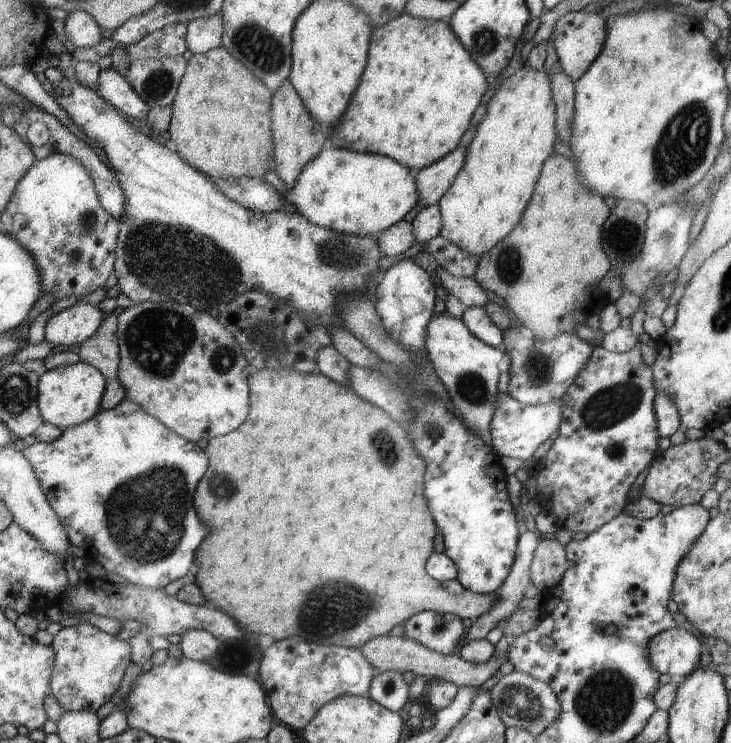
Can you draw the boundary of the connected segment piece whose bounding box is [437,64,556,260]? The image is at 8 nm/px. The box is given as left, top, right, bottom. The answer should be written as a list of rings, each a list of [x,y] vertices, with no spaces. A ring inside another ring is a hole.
[[[524,64],[497,85],[485,109],[485,118],[475,127],[471,142],[465,149],[464,161],[449,188],[438,200],[441,215],[439,235],[455,243],[462,251],[477,257],[489,252],[521,218],[525,204],[533,192],[543,161],[553,153],[556,128],[555,105],[550,91],[548,74]]]

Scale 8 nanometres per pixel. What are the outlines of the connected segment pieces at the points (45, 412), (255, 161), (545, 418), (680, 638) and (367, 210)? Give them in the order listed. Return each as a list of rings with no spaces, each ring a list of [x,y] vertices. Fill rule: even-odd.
[[[79,360],[65,367],[47,369],[38,377],[36,403],[43,422],[64,429],[89,420],[99,410],[106,380],[94,366]]]
[[[219,46],[214,49],[206,50],[201,54],[194,54],[187,61],[185,72],[181,77],[180,83],[176,88],[176,95],[173,102],[170,104],[172,115],[168,126],[169,139],[175,144],[176,153],[185,161],[191,168],[208,176],[211,181],[217,179],[237,178],[237,177],[260,177],[269,171],[273,171],[273,145],[270,131],[270,98],[272,92],[256,77],[252,72],[249,72],[238,60],[235,60],[223,47]]]
[[[498,392],[493,414],[489,421],[490,439],[499,458],[509,456],[517,460],[527,460],[541,442],[549,438],[561,422],[560,402],[551,401],[540,405],[522,405],[507,393]]]
[[[681,626],[658,632],[648,641],[648,657],[654,670],[685,677],[701,658],[703,647],[697,639]]]
[[[326,146],[305,164],[283,197],[311,224],[338,233],[373,237],[413,213],[418,202],[414,175],[405,165],[380,154]]]

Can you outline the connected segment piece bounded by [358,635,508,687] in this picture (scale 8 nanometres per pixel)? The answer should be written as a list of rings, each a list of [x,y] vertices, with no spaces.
[[[379,635],[371,638],[367,642],[364,642],[358,649],[365,657],[365,660],[373,668],[377,668],[379,673],[383,671],[399,671],[402,673],[405,670],[410,670],[415,675],[424,676],[427,680],[439,677],[455,683],[457,686],[471,685],[472,687],[483,684],[485,680],[498,670],[499,666],[508,657],[508,649],[504,656],[497,656],[497,653],[494,651],[487,662],[475,664],[464,661],[457,653],[442,655],[422,647],[414,640],[403,636],[391,637],[388,635]]]

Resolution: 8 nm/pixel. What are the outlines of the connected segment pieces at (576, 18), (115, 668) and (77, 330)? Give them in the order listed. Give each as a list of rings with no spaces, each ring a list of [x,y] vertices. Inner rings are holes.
[[[580,10],[561,15],[554,23],[552,42],[560,68],[575,82],[595,60],[604,43],[605,19],[599,13]]]
[[[84,622],[83,624],[79,624],[77,626],[61,627],[57,634],[55,634],[55,636],[52,636],[50,645],[54,650],[54,663],[49,679],[49,694],[53,695],[54,698],[57,699],[57,702],[62,706],[62,709],[64,711],[87,711],[95,713],[97,708],[99,708],[99,706],[102,704],[105,704],[105,702],[109,700],[116,700],[118,685],[121,684],[121,677],[123,676],[123,672],[125,668],[127,668],[127,664],[129,662],[130,648],[129,645],[125,642],[124,638],[122,640],[119,640],[116,638],[116,636],[105,634],[96,627],[89,625],[88,622]]]
[[[72,303],[53,314],[44,327],[44,340],[54,348],[66,348],[71,344],[81,344],[89,338],[105,316],[97,306]]]

